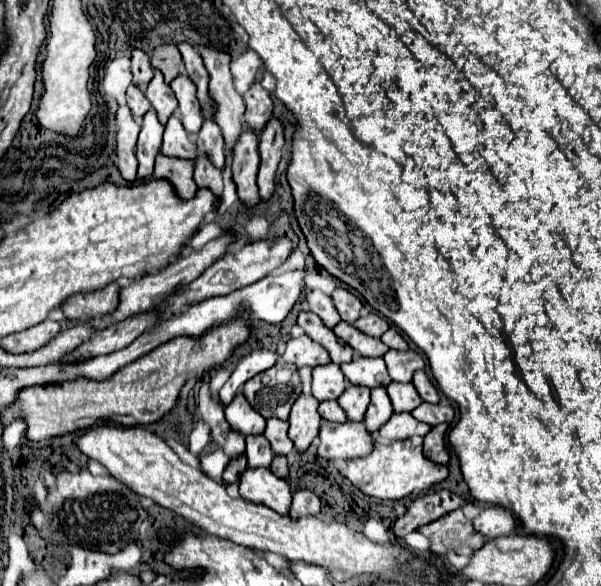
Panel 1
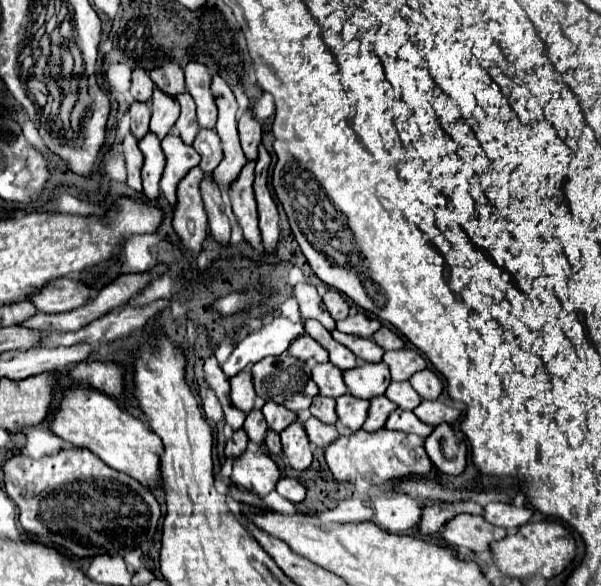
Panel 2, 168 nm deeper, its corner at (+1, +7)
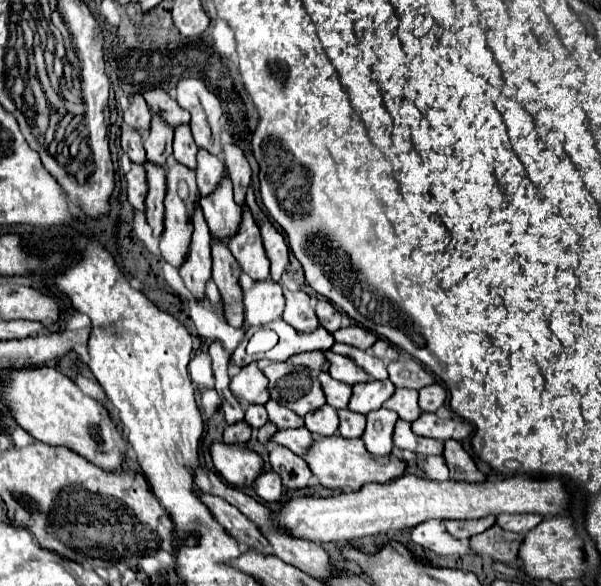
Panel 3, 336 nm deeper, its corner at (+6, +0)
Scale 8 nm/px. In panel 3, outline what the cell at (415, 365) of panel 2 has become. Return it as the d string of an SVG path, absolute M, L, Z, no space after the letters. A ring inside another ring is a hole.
M415 359L407 361L393 361L387 365L389 379L395 387L407 387L407 389L423 389L425 385L433 385L433 375Z

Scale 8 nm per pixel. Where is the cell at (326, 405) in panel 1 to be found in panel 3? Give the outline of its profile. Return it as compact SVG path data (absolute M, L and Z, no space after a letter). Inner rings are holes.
M323 405L323 409L305 415L305 427L313 435L333 435L339 427L337 411L331 405Z

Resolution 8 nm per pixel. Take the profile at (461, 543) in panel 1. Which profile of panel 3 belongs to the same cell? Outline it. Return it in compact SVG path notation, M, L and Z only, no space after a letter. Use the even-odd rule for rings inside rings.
M493 525L491 529L487 529L481 535L475 535L471 539L471 551L479 553L479 555L487 555L493 561L515 561L519 547L521 547L523 535L521 533L511 533L501 529L499 525Z

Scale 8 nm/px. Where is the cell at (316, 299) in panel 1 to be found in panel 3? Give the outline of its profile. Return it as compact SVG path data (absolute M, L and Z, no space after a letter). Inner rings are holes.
M283 289L285 293L285 311L283 311L283 321L287 321L291 327L297 331L315 331L319 327L317 315L311 307L311 297L305 291L289 291Z

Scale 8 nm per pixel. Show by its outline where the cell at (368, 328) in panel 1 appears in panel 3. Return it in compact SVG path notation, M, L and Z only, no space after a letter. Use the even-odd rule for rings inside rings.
M359 325L339 329L333 333L333 337L337 343L347 343L347 345L353 345L357 349L369 349L377 341L377 335L373 335L371 331L359 327Z

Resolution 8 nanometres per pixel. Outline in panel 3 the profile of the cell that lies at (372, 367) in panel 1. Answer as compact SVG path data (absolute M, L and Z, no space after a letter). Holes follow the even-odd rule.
M367 381L367 383L359 383L353 385L353 395L349 401L349 409L353 413L361 413L367 415L369 411L381 409L383 403L393 395L395 387L393 383L387 381Z

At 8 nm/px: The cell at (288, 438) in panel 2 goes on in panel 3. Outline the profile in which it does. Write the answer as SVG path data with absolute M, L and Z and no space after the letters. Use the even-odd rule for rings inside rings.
M275 445L269 457L271 457L271 467L275 473L279 473L285 489L303 489L309 485L311 469L307 467L303 457L295 455L293 451L281 445Z

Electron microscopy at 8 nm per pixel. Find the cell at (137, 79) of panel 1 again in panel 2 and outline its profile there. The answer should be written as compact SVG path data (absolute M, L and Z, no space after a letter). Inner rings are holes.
M140 66L134 68L134 72L132 72L132 88L130 88L132 98L140 100L140 102L148 102L152 98L152 90L154 90L154 82L150 82L148 72L142 70Z

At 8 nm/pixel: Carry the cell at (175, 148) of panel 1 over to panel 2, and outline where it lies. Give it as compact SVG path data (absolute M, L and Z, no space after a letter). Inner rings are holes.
M168 134L162 140L162 150L166 154L166 168L160 180L160 188L170 202L170 206L176 204L176 184L186 176L186 172L200 164L200 154L182 142L178 134Z

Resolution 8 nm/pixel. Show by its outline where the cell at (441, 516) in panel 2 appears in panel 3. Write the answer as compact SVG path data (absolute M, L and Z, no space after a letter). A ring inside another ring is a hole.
M483 517L483 519L475 519L475 521L473 519L471 521L445 521L445 527L455 539L469 541L473 535L483 533L485 529L493 527L495 519L497 517Z

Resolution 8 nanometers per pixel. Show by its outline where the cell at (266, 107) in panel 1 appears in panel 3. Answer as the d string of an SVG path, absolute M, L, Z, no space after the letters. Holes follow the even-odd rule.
M223 145L223 163L229 179L233 181L237 205L245 205L245 193L251 185L251 167L237 145Z

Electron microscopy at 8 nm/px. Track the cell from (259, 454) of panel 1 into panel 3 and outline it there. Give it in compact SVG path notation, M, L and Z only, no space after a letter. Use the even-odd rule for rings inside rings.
M249 405L247 411L245 411L245 421L249 425L253 425L253 429L259 429L261 425L265 425L269 421L265 407L263 405Z

